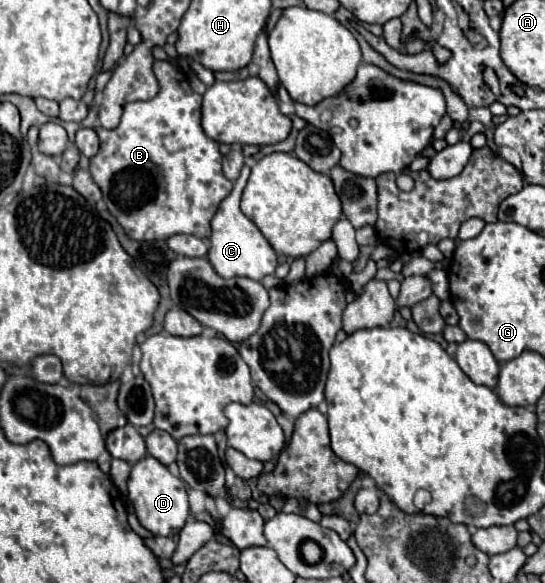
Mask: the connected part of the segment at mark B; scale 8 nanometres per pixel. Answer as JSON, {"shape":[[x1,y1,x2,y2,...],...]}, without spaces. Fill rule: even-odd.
{"shape":[[155,61,153,73,159,81,159,93,147,101,127,103,121,123,115,129,95,125,101,149,91,157,91,175,103,193,109,213,133,241,165,241,171,235,187,233,199,239,211,235,211,219,219,203,231,193,233,183,223,175,219,143,205,135,201,127,201,95,195,93,186,74,169,61]]}

